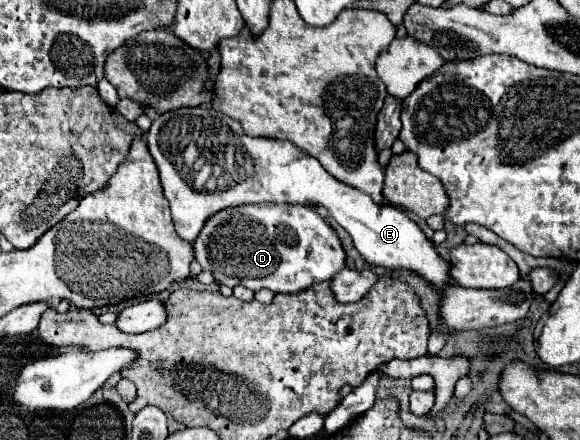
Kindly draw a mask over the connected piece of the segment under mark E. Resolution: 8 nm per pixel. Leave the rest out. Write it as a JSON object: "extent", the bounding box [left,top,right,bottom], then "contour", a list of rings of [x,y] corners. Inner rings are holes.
{"extent":[147,107,451,295],"contour":[[[191,107],[161,113],[153,119],[147,145],[159,167],[163,193],[171,203],[177,235],[193,243],[213,211],[241,203],[299,203],[323,205],[331,217],[353,237],[367,263],[389,269],[411,269],[431,281],[439,295],[451,281],[449,263],[439,257],[435,245],[407,217],[389,205],[377,205],[369,195],[333,179],[309,153],[289,141],[249,137],[243,127],[211,107]]]}

